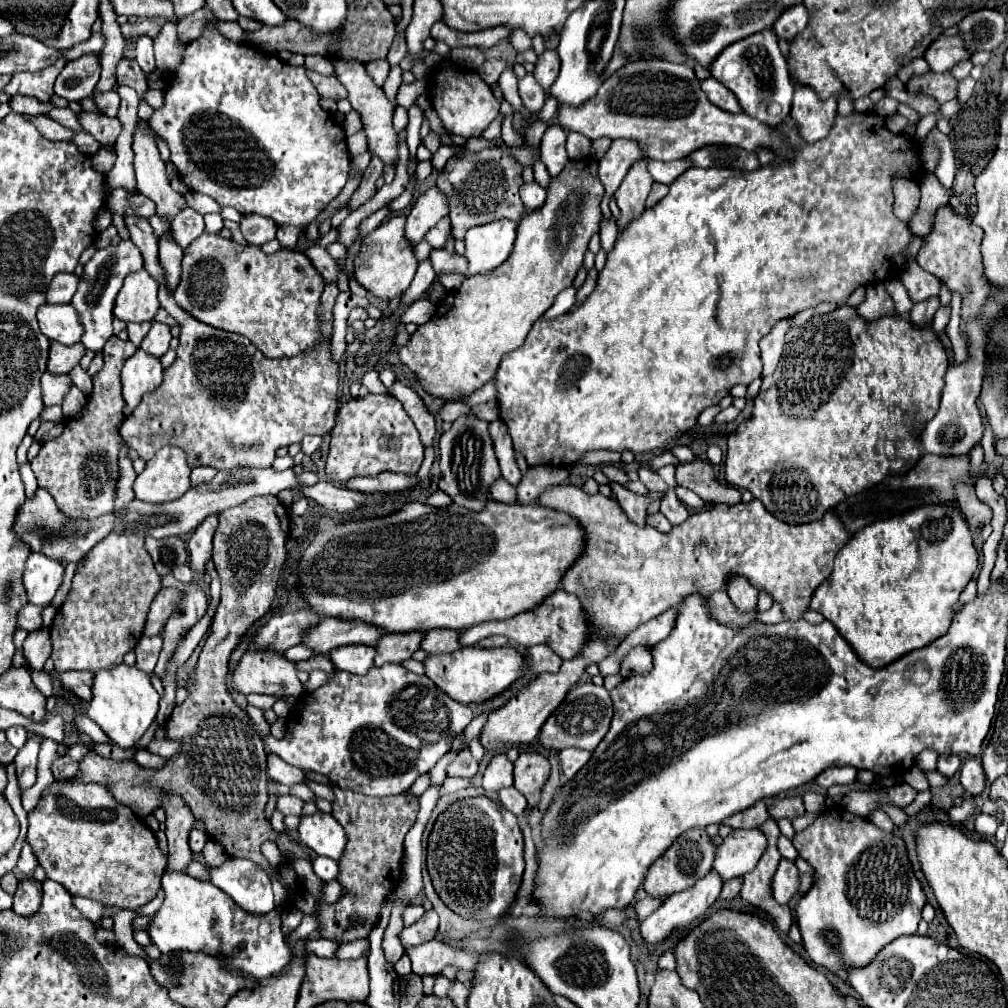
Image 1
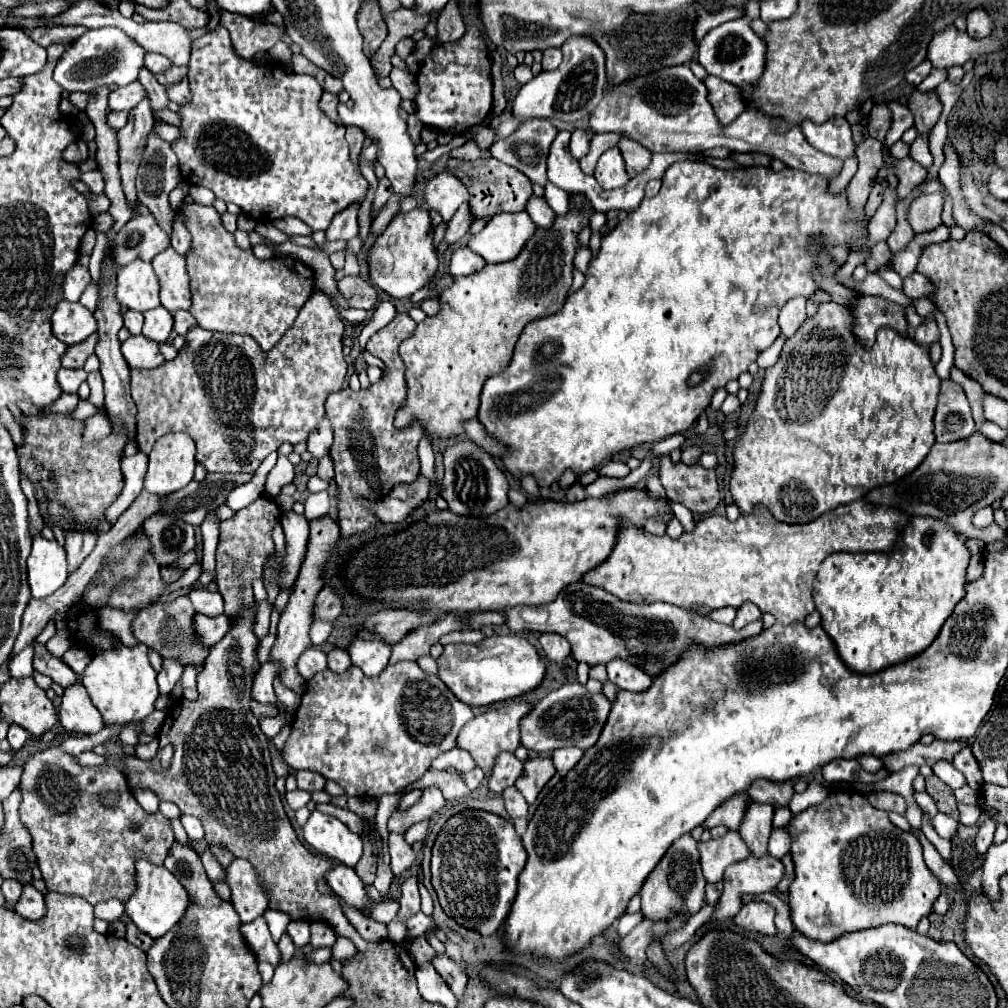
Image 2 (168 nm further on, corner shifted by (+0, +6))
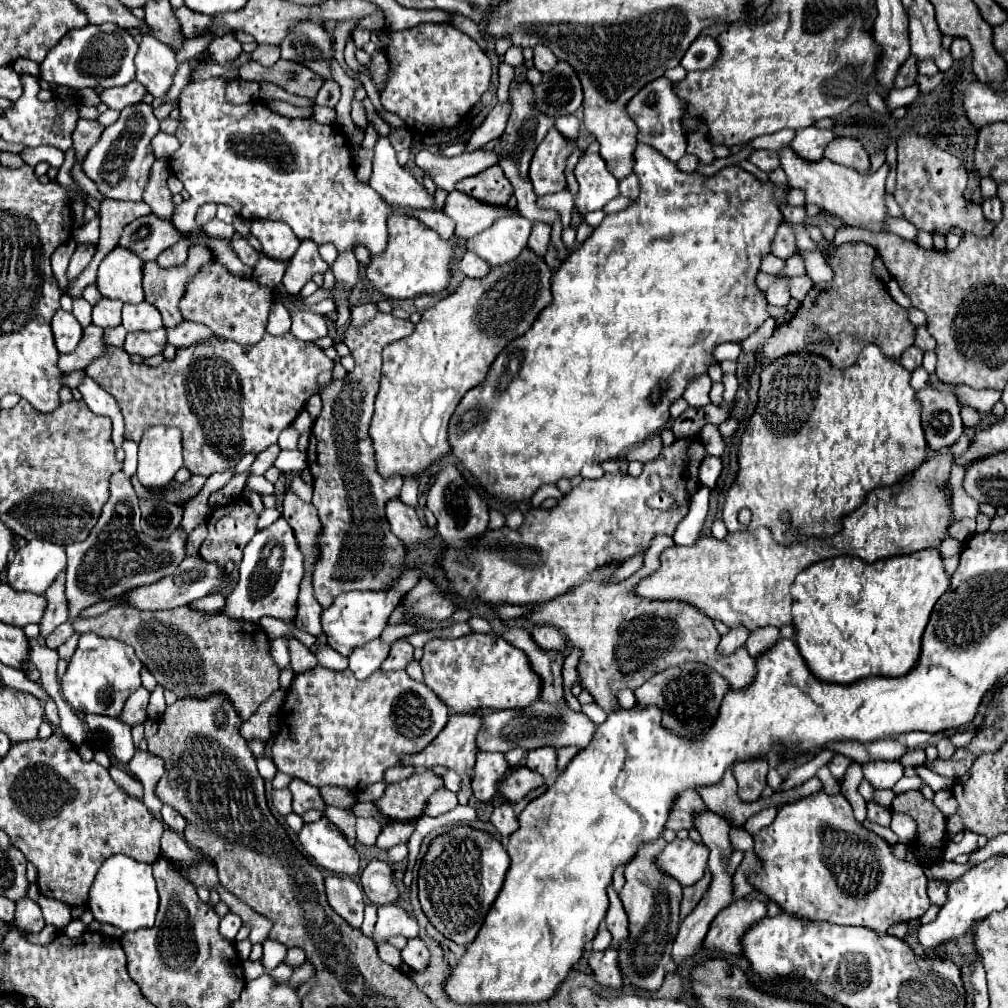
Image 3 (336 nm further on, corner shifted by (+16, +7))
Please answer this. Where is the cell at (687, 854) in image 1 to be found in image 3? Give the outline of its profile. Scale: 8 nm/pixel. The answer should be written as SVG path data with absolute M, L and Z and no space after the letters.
M658 837L652 843L640 845L632 861L626 865L626 883L618 893L624 911L628 915L628 931L630 931L628 937L614 947L618 951L620 973L626 983L646 991L660 989L668 973L672 943L676 939L680 923L678 913L682 901L682 885L678 881L672 881L672 877L660 873L654 865L656 853L660 853L664 845L666 841L662 837Z

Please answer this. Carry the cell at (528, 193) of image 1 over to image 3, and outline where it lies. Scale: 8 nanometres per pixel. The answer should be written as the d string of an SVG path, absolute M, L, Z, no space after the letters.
M534 223L534 227L532 227L532 237L530 237L528 247L530 247L538 257L544 257L546 251L548 251L548 243L550 243L550 227L544 225L544 223Z

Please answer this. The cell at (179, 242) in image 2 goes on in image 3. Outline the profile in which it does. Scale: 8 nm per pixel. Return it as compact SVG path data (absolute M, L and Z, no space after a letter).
M176 243L172 249L166 249L164 253L160 253L160 257L156 259L156 263L164 269L170 269L170 267L178 267L186 261L188 257L188 243Z

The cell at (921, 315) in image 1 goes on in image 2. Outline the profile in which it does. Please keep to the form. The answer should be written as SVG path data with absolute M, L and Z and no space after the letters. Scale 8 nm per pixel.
M924 318L922 324L916 328L916 334L914 334L914 340L920 342L920 344L926 344L930 346L932 342L940 340L940 334L938 334L938 326L932 318Z

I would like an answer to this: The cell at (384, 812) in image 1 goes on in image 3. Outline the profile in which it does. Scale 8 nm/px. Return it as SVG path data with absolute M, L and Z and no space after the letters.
M296 947L288 949L286 959L284 959L284 963L286 963L286 965L290 965L290 967L300 967L304 961L306 961L304 951L302 951L302 949L296 949Z

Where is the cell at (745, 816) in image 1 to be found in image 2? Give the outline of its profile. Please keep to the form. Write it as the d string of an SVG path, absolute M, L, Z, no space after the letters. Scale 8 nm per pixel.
M740 794L740 798L732 798L732 802L724 802L724 806L720 806L720 810L716 810L716 814L712 814L708 822L704 822L704 828L714 828L718 824L724 824L730 830L738 830L748 810L748 802L750 802L748 794Z

